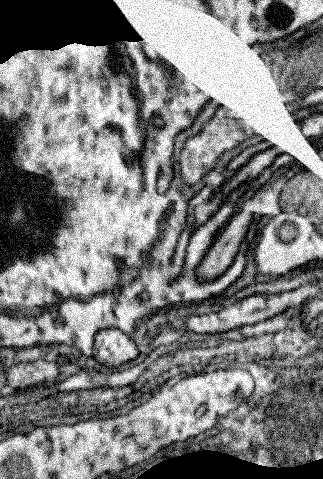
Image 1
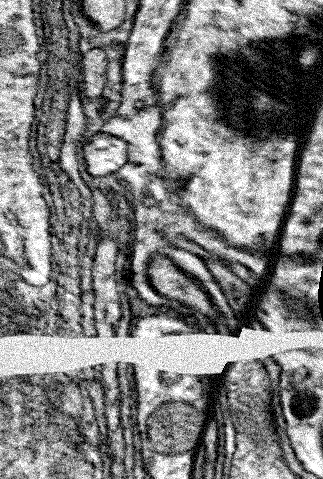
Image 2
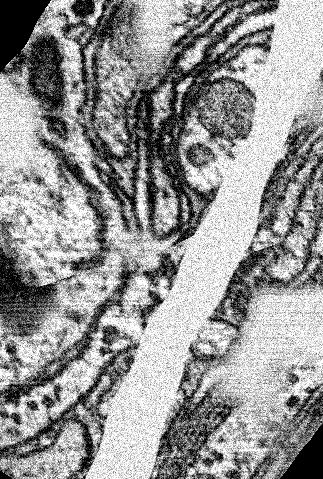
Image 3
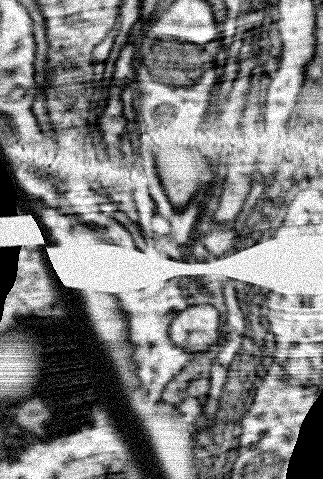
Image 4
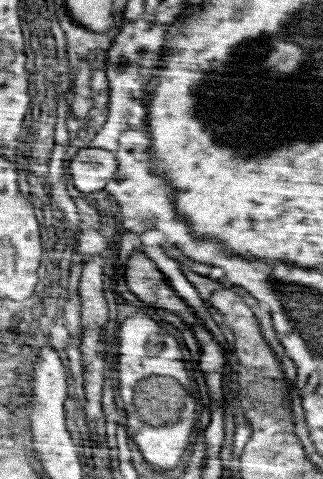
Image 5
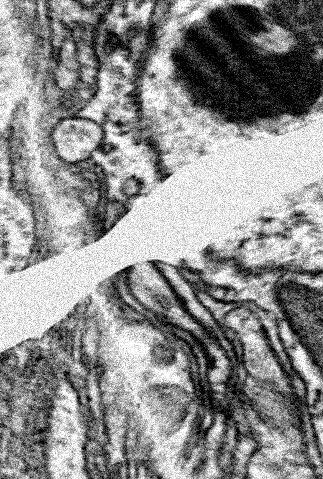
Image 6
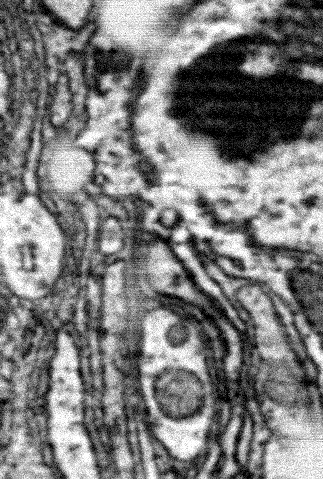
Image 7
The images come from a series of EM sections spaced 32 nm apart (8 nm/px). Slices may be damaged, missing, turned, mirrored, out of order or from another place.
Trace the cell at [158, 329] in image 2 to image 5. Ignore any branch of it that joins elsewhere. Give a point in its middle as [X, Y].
[145, 350]

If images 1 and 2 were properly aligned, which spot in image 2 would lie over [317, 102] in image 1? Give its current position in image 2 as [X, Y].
[226, 433]

